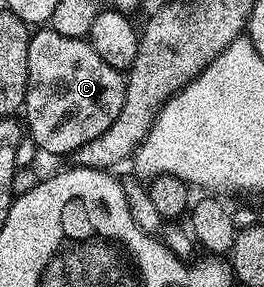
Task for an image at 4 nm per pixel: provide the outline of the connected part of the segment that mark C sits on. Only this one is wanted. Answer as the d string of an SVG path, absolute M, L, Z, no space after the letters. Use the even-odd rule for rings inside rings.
M41 27L30 36L27 47L27 91L23 106L24 128L32 137L38 150L45 153L76 154L83 143L99 139L115 123L125 102L125 78L122 70L111 67L95 55L88 40L79 37L64 37L51 27Z

